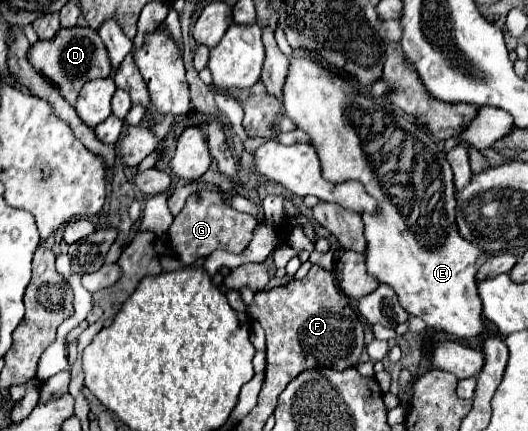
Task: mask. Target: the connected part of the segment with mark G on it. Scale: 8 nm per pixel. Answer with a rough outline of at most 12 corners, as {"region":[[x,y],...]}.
{"region":[[219,191],[187,197],[167,237],[183,265],[243,253],[257,219]]}

